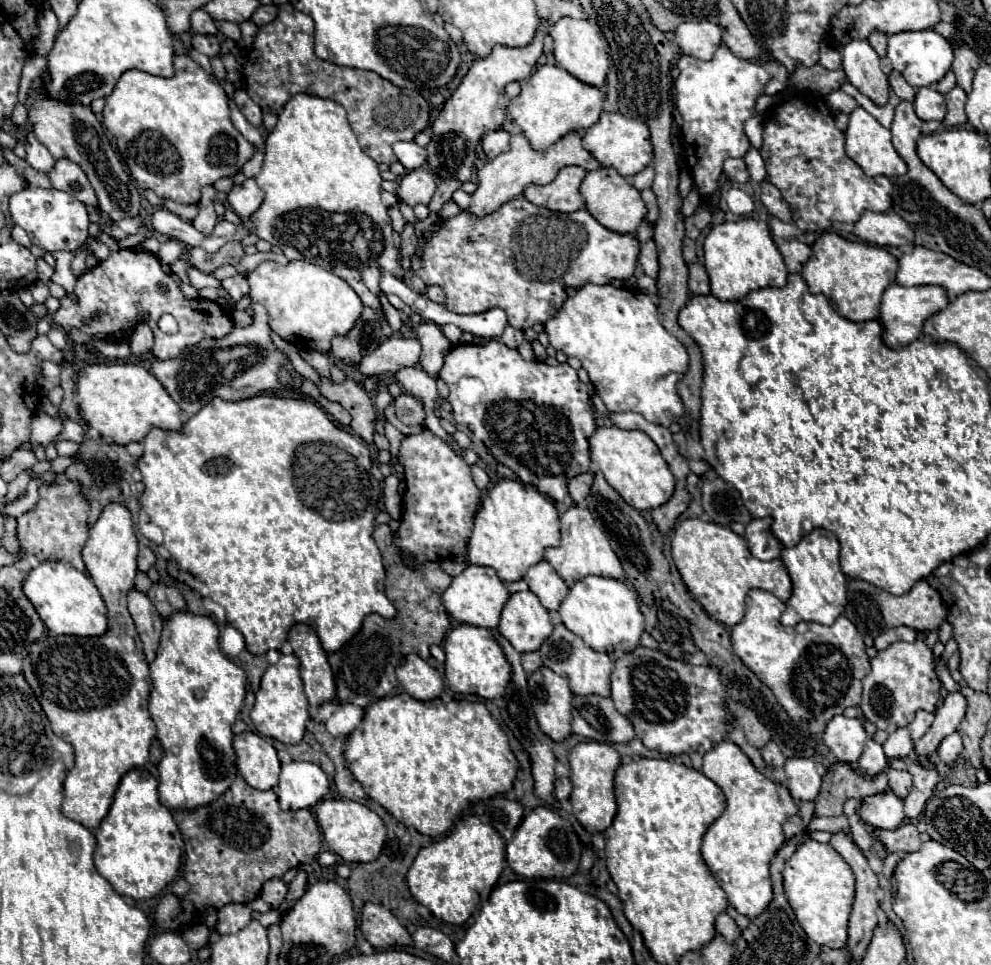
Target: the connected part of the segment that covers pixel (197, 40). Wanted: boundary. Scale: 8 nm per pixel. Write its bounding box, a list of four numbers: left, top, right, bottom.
[193,34,219,56]

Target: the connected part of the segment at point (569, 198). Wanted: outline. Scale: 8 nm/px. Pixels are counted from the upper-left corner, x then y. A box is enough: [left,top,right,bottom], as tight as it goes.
[525,166,587,212]

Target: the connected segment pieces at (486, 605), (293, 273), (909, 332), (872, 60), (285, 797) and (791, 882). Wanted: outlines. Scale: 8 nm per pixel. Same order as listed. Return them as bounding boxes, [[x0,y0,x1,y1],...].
[[441,566,509,628],[247,260,363,352],[879,284,949,350],[843,40,889,106],[275,762,329,810],[783,838,855,948]]

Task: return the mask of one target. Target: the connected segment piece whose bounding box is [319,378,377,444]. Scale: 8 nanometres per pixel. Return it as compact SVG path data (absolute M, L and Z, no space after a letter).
M323 378L319 390L327 400L341 404L351 414L351 424L349 424L351 432L359 434L359 438L365 444L373 444L377 412L371 396L363 390L363 386L353 380L347 380L343 384L333 384L331 380Z

